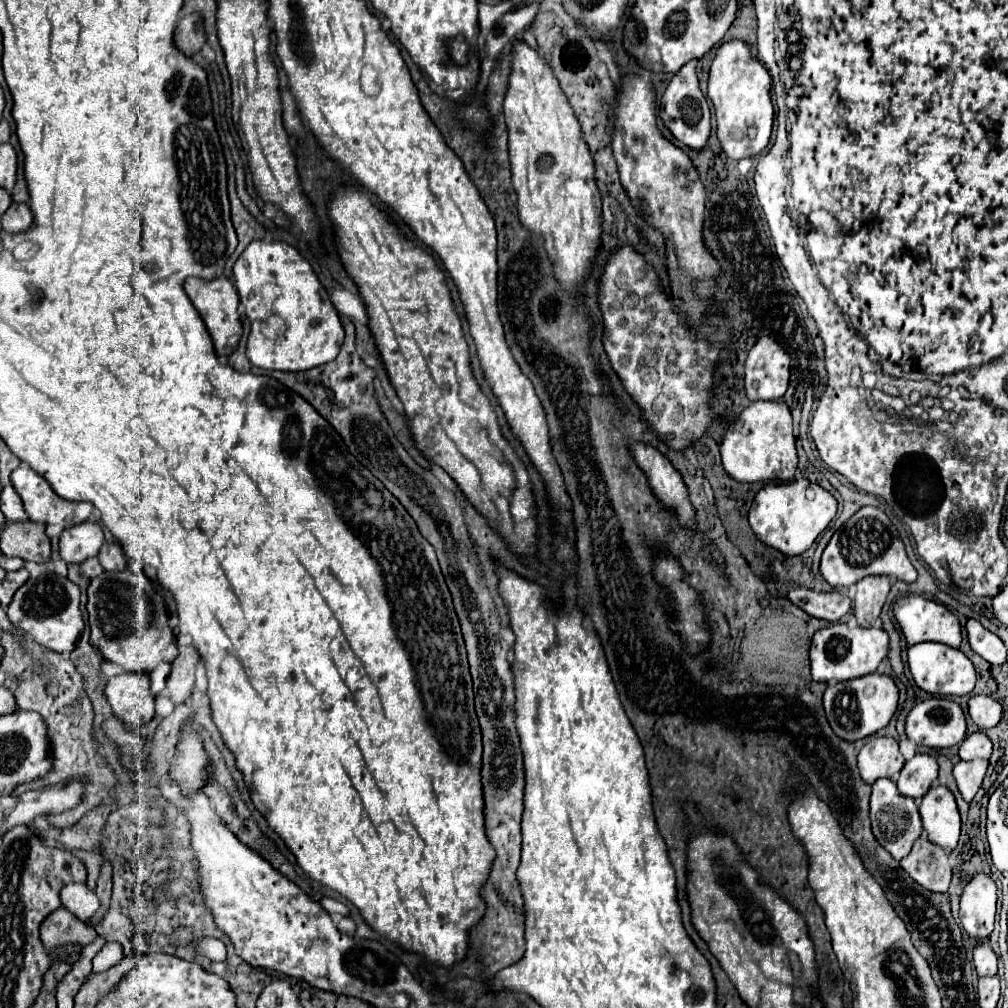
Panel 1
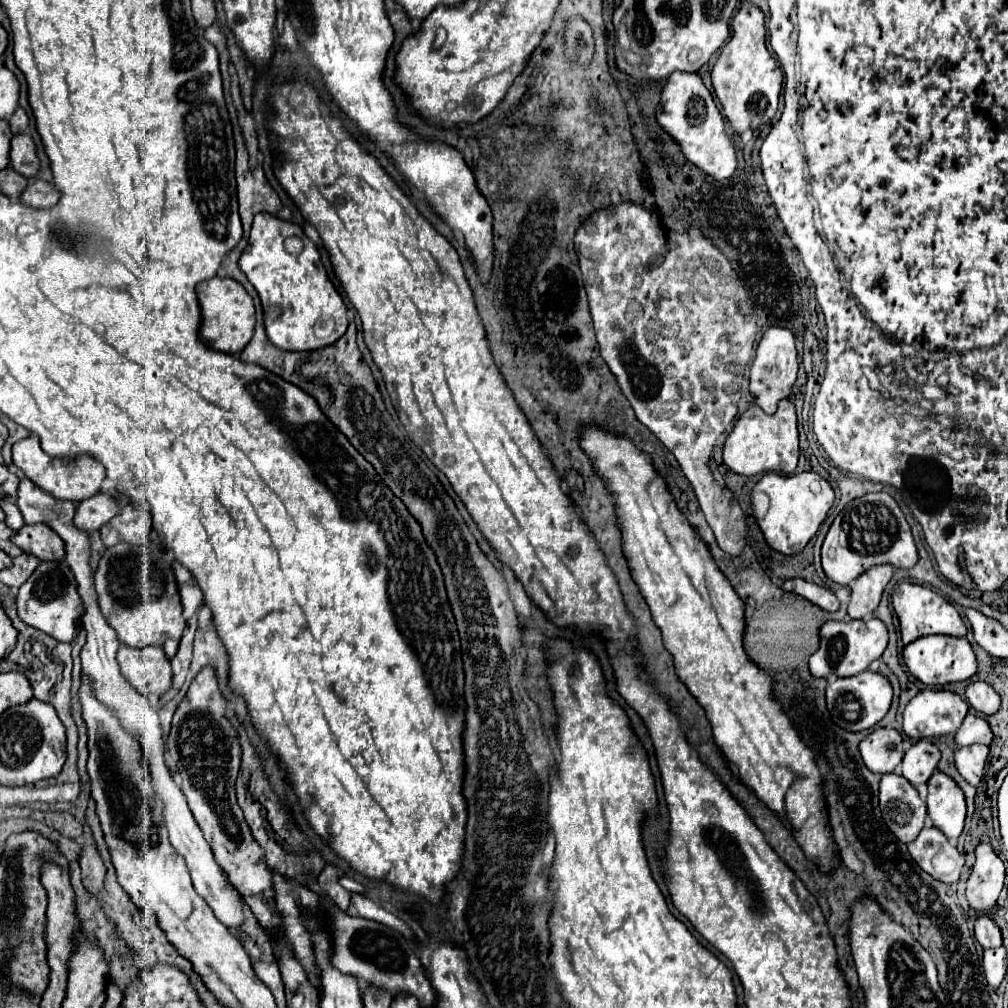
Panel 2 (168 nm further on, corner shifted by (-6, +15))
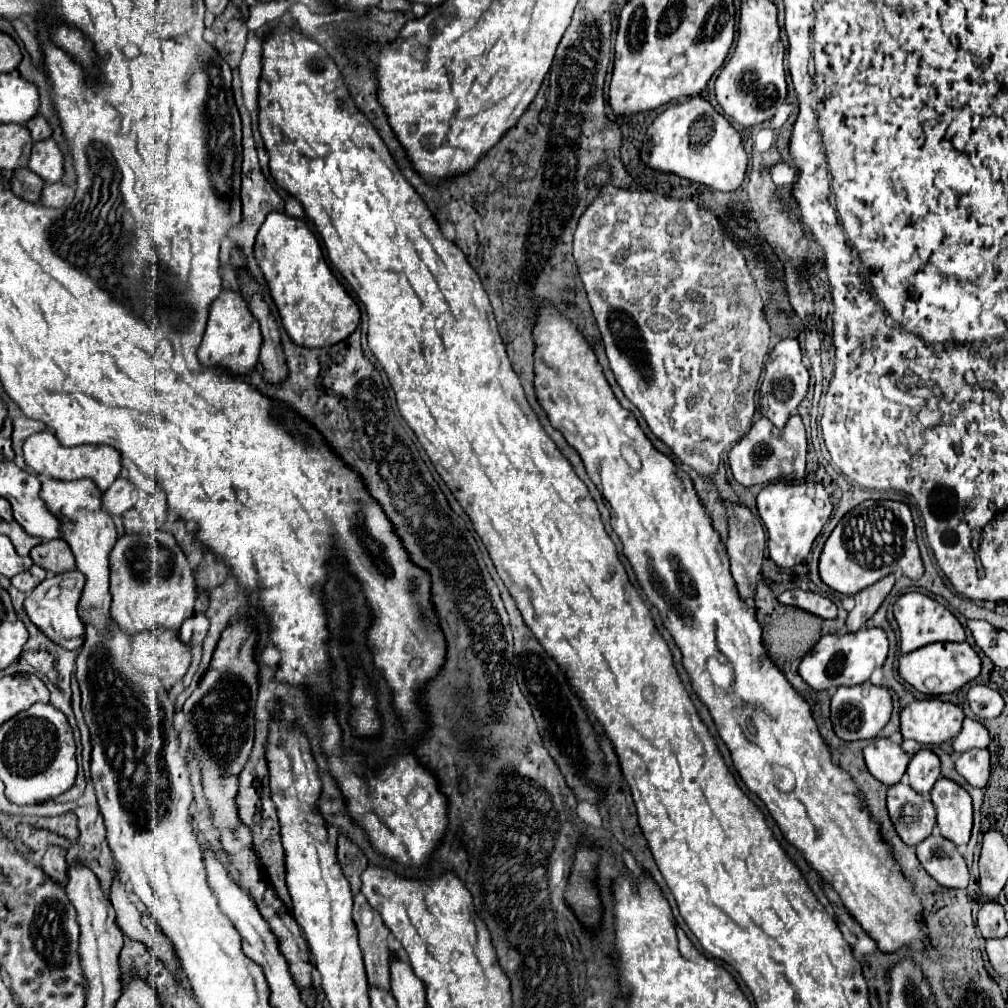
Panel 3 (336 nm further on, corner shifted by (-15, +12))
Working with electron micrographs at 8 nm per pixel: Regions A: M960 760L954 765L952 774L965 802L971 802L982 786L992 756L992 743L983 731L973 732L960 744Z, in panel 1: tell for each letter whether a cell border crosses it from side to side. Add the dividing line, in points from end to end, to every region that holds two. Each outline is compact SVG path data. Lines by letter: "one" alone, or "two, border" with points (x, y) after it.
A: two, border (988, 760), (986, 758), (978, 758), (961, 761)

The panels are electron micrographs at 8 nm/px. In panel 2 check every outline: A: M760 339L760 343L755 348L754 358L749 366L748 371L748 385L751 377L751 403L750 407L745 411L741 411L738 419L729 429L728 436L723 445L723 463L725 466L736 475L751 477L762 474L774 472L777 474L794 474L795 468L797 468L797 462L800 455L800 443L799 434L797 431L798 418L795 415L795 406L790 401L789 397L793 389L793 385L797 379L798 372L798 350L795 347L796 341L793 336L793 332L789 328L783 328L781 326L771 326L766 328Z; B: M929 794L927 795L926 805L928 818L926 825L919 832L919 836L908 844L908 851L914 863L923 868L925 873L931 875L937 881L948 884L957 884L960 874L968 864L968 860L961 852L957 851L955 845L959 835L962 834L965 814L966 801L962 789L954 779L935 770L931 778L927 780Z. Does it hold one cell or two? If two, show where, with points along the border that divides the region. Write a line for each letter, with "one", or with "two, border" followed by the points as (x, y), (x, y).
A: two, border (788, 398), (783, 399), (772, 414), (764, 412), (752, 401)
B: two, border (928, 822), (941, 832), (954, 843)

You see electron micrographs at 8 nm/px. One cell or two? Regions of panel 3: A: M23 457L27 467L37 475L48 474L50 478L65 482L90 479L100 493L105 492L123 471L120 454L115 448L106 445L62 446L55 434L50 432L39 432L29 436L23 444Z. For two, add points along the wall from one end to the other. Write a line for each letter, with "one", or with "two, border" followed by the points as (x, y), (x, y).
A: one

